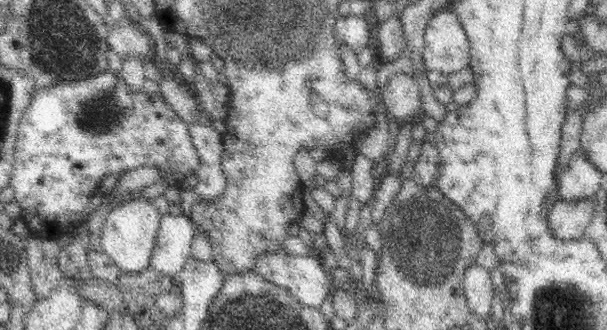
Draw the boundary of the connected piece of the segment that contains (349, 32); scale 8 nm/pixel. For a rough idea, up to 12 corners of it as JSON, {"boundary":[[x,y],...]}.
{"boundary":[[338,16],[334,38],[358,52],[368,47],[372,28],[365,16]]}

